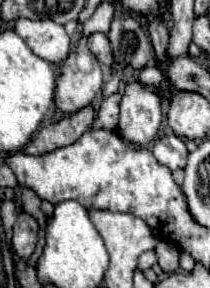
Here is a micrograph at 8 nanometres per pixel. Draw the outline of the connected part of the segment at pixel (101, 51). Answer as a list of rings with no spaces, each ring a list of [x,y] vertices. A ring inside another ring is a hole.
[[[91,34],[89,36],[89,50],[95,54],[95,58],[101,64],[105,64],[105,66],[113,66],[115,64],[115,56],[111,52],[111,44],[109,44],[105,34]]]

